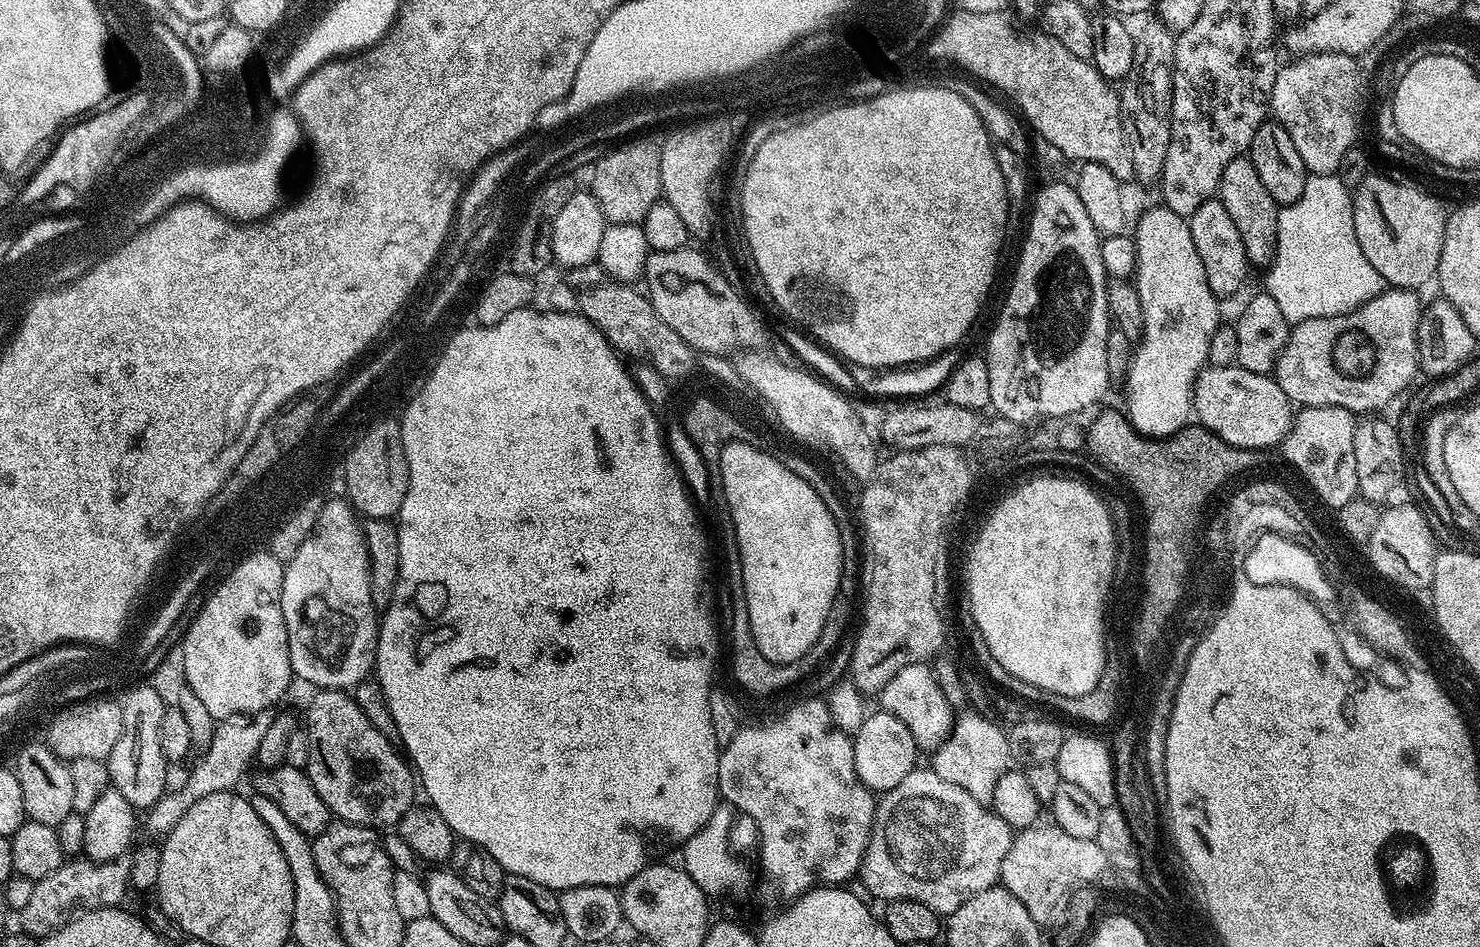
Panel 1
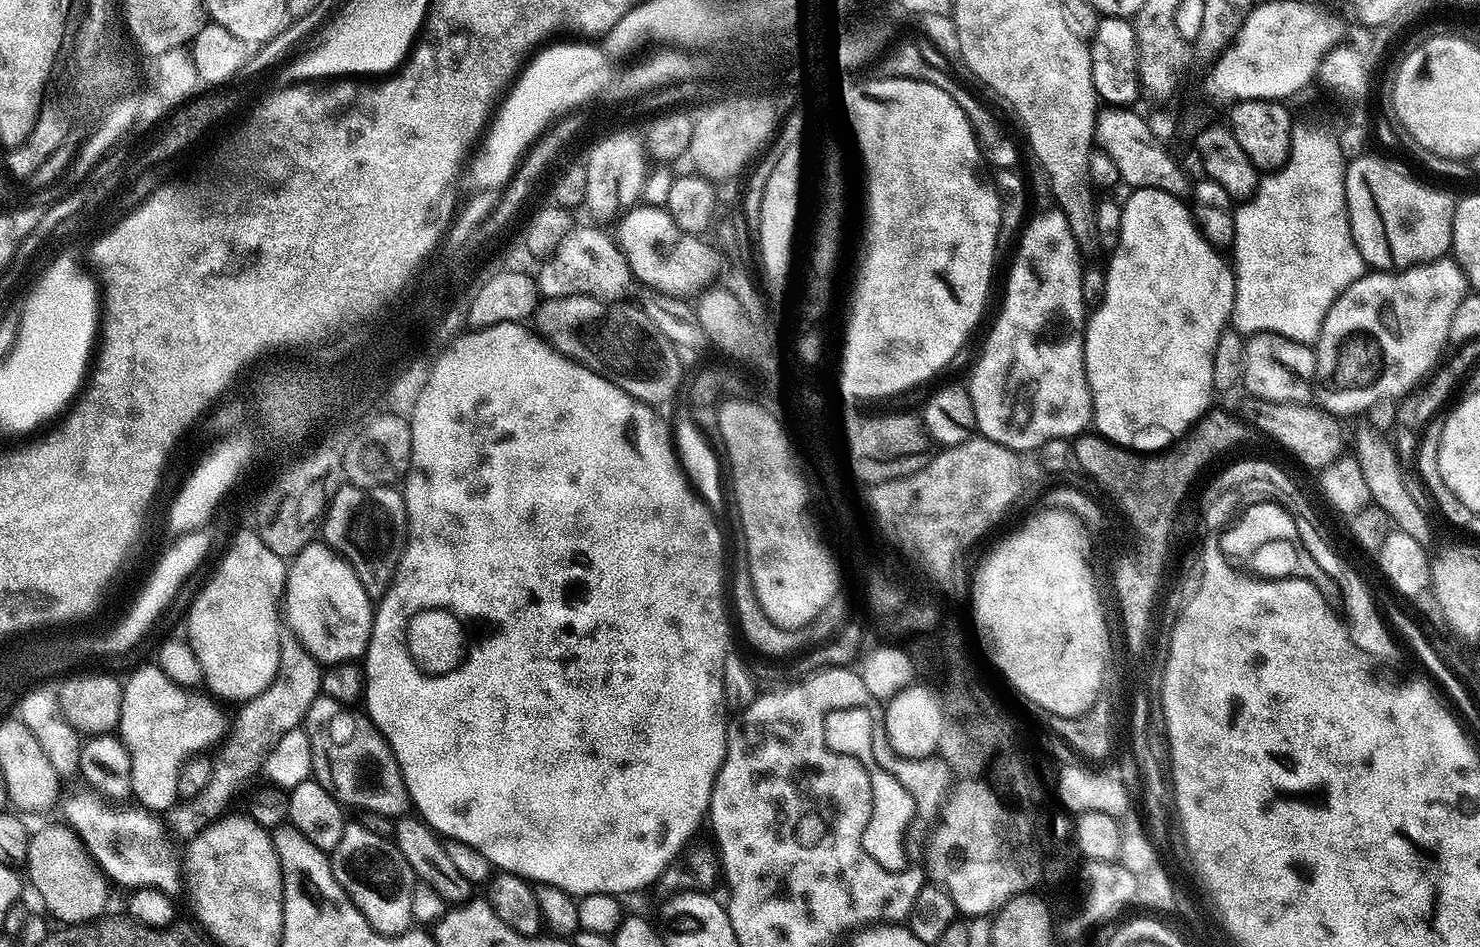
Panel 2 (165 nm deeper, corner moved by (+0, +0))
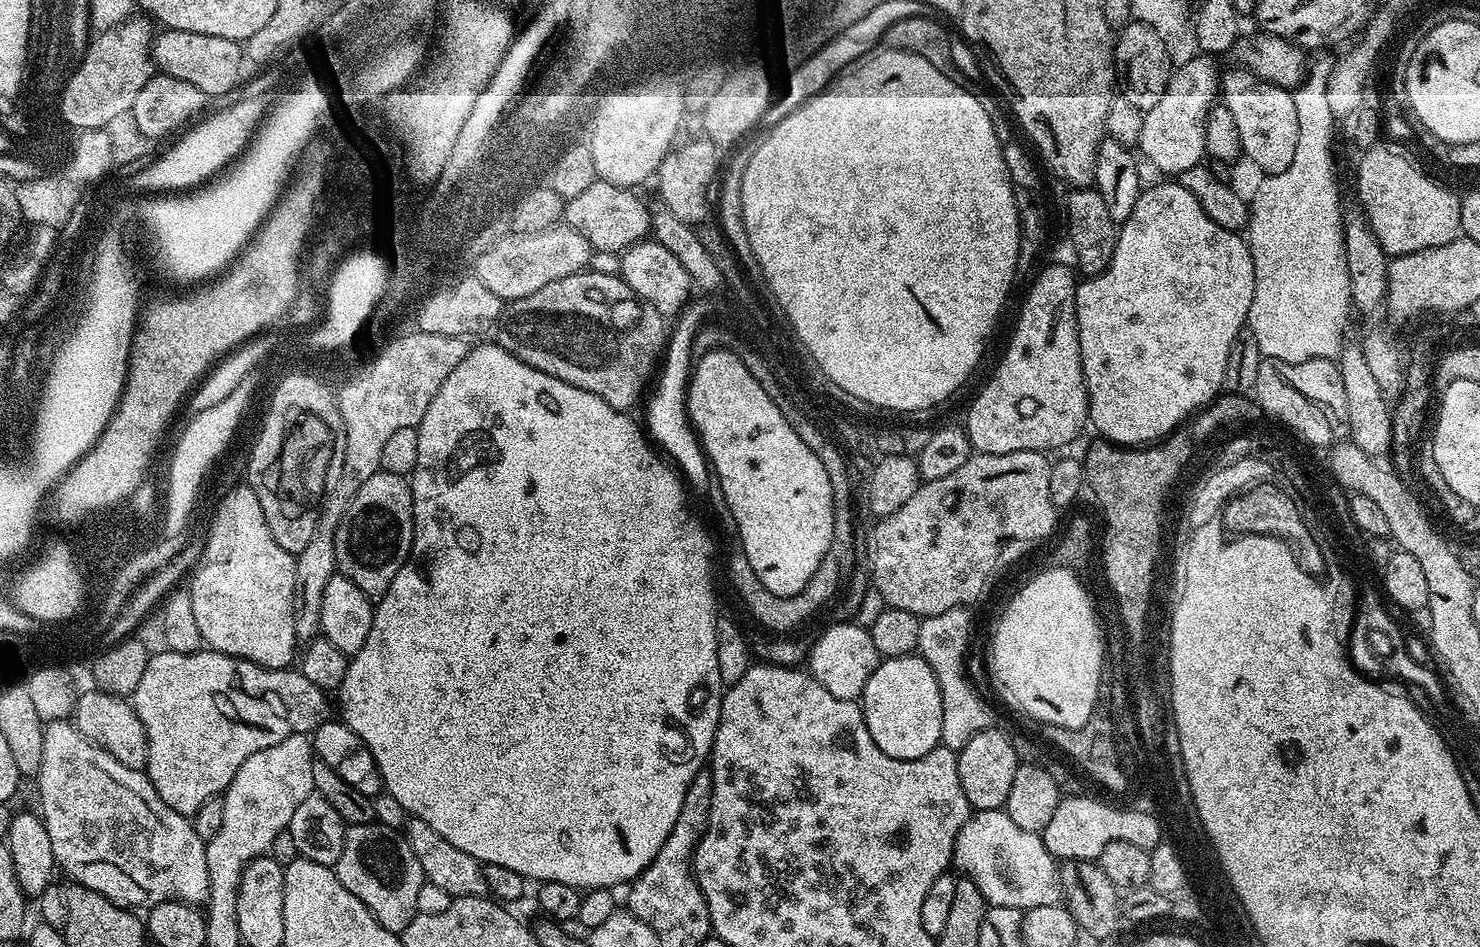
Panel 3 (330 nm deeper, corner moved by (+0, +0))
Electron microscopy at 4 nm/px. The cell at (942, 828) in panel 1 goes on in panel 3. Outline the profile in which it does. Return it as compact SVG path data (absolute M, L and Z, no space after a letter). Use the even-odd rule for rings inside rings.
M995 808L994 810L982 810L981 812L973 811L969 815L967 822L962 826L962 830L958 838L956 839L956 854L954 857L955 867L960 867L965 877L972 880L978 886L978 890L982 890L985 900L988 901L989 905L994 907L1016 907L1021 910L1027 910L1033 908L1034 906L1054 906L1055 904L1061 903L1062 893L1061 893L1061 869L1058 865L1058 860L1056 857L1052 856L1048 852L1046 846L1044 845L1044 840L1041 833L1038 832L1027 832L1022 830L1022 826L1017 826L1014 822L1014 818L1010 818L1007 811Z

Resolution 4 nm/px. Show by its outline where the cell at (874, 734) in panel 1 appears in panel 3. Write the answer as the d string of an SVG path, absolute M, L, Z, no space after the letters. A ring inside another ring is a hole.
M919 654L881 659L864 687L862 707L870 738L890 758L917 760L940 744L942 694L934 670Z

